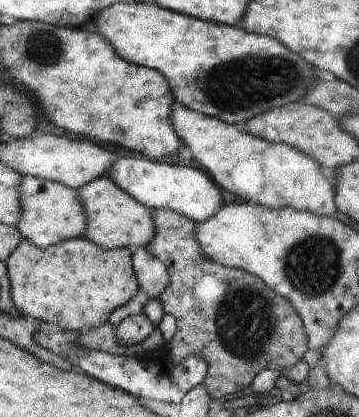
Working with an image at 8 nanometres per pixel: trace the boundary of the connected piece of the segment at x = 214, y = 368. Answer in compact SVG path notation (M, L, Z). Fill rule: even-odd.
M153 209L155 221L155 238L147 244L147 249L152 256L163 261L170 270L170 289L163 292L158 298L163 311L172 314L177 322L177 329L169 344L165 344L162 354L168 354L174 363L182 363L192 355L200 355L207 361L207 376L203 380L206 390L211 398L220 398L240 392L242 388L250 386L250 380L258 374L267 371L290 370L304 352L304 328L298 320L298 313L292 303L284 297L277 295L260 277L252 273L218 264L211 257L204 254L196 236L197 223L187 216L168 209ZM288 338L294 342L290 344L290 364L284 360L288 354Z

